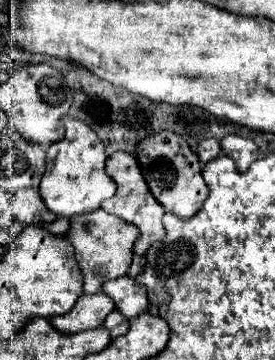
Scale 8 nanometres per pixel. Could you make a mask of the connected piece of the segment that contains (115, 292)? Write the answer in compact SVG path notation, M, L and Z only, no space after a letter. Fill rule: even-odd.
M120 276L120 278L104 282L102 292L108 294L114 300L116 310L122 312L126 318L138 316L138 314L148 310L146 290L136 286L134 280L128 278L128 276Z

